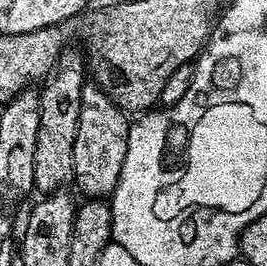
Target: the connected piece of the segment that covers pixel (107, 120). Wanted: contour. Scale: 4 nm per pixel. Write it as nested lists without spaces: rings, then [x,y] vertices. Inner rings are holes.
[[[91,82],[84,83],[81,118],[77,122],[77,138],[73,142],[73,184],[84,192],[84,197],[107,198],[115,191],[125,162],[130,129],[128,113],[118,108],[102,88]]]

